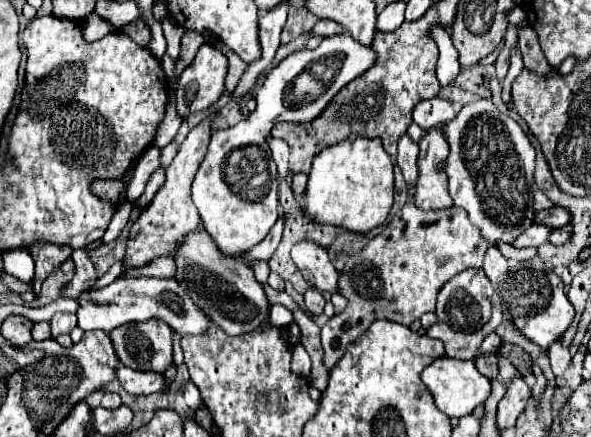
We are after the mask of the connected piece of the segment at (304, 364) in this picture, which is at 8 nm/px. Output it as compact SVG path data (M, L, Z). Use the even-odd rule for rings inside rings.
M301 343L293 345L293 359L291 359L291 371L299 377L309 377L311 371L311 359Z

